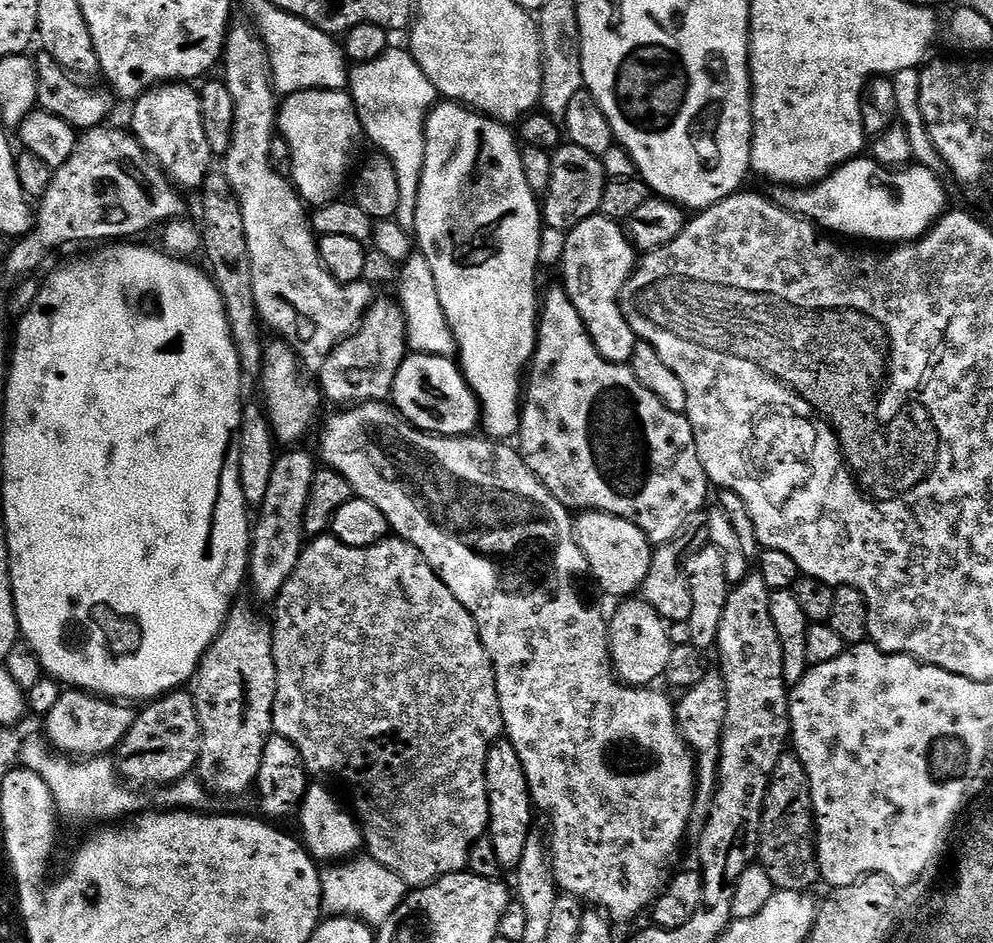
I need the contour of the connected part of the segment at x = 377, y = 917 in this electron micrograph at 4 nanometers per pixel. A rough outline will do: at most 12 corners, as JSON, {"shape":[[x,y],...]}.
{"shape":[[371,858],[322,876],[333,917],[377,926],[404,900],[404,879]]}

